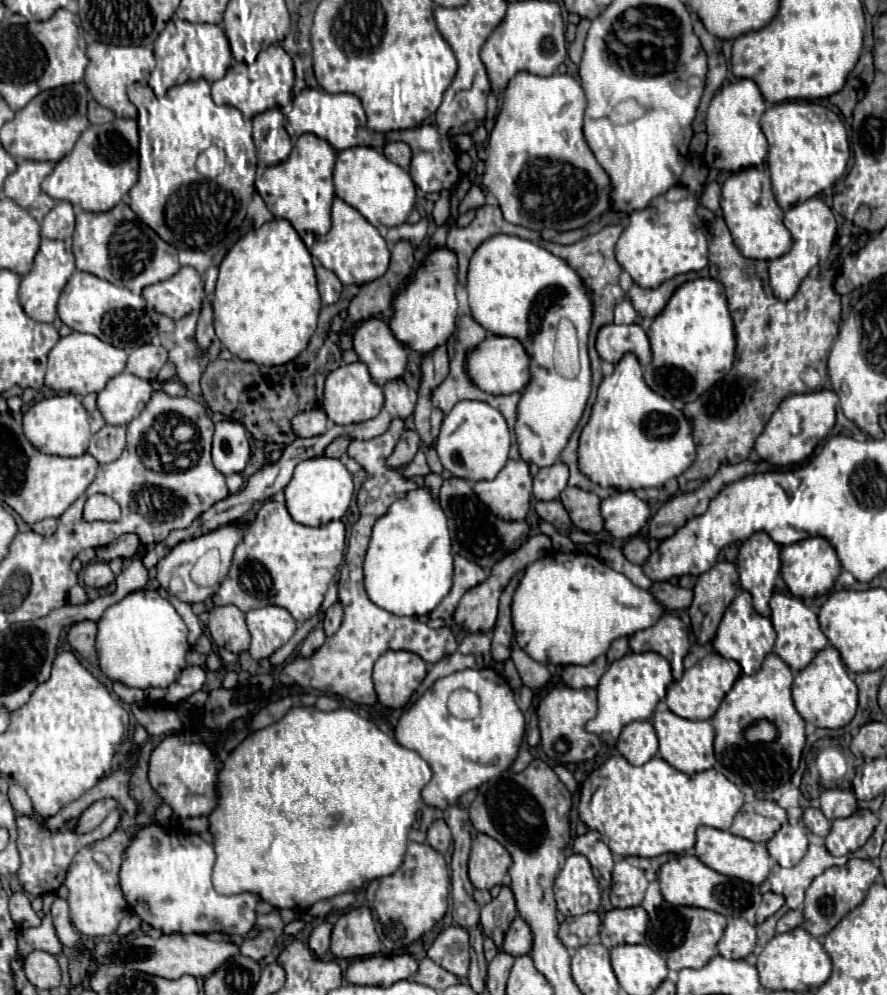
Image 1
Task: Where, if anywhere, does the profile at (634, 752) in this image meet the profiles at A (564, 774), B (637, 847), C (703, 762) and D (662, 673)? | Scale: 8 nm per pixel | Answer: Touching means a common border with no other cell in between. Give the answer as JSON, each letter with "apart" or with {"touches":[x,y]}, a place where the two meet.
{"A":"apart","B":{"touches":[630,762]},"C":{"touches":[656,736]},"D":{"touches":[628,724]}}

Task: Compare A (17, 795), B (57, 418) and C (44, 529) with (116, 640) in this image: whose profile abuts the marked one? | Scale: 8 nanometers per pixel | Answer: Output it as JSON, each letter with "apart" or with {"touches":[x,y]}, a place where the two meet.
{"A":"apart","B":"apart","C":"apart"}

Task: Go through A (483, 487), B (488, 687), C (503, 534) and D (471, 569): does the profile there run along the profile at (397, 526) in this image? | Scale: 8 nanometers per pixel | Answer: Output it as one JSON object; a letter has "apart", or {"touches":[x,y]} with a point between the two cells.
{"A":"apart","B":"apart","C":{"touches":[448,524]},"D":{"touches":[451,586]}}

